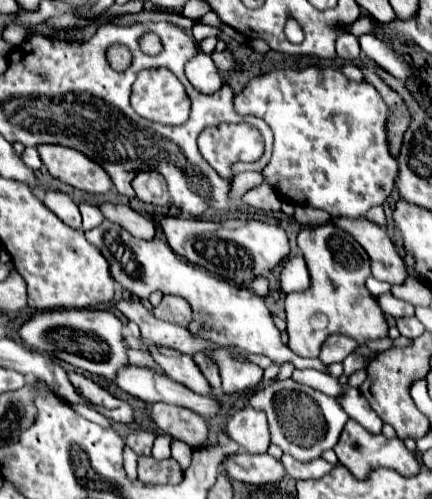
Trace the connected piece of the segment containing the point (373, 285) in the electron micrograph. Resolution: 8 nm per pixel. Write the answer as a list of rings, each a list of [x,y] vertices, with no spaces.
[[[370,277],[370,279],[366,281],[366,287],[370,289],[370,293],[372,293],[374,297],[380,297],[380,295],[384,295],[384,293],[390,291],[390,285],[388,285],[388,283],[378,281],[378,279],[374,279],[374,277]]]

